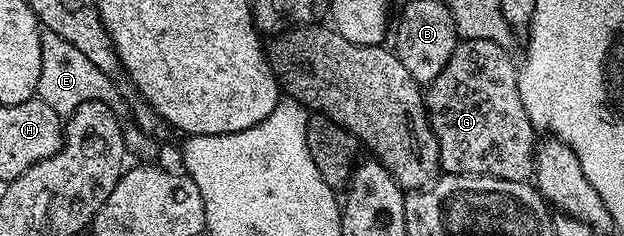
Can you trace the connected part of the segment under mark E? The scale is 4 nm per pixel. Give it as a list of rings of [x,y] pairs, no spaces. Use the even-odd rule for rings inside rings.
[[[49,32],[43,33],[40,44],[40,84],[38,85],[37,97],[48,104],[60,115],[69,116],[74,113],[80,104],[85,102],[103,102],[108,104],[111,110],[121,111],[122,98],[114,87],[113,77],[110,74],[100,72],[80,48],[72,48],[64,36],[56,36]]]

